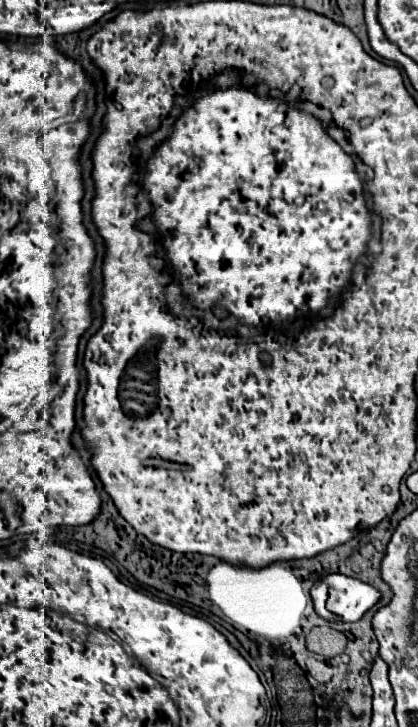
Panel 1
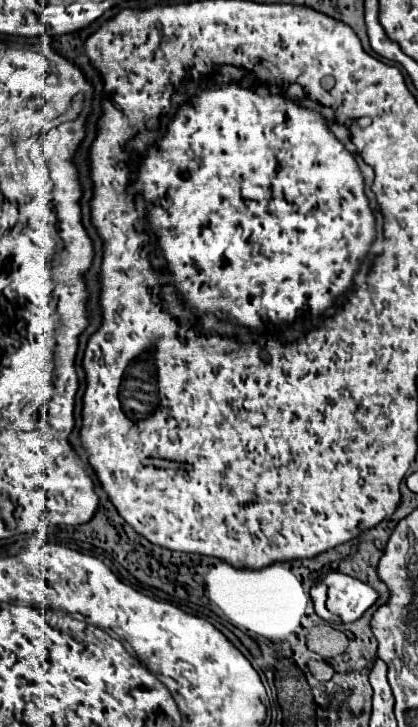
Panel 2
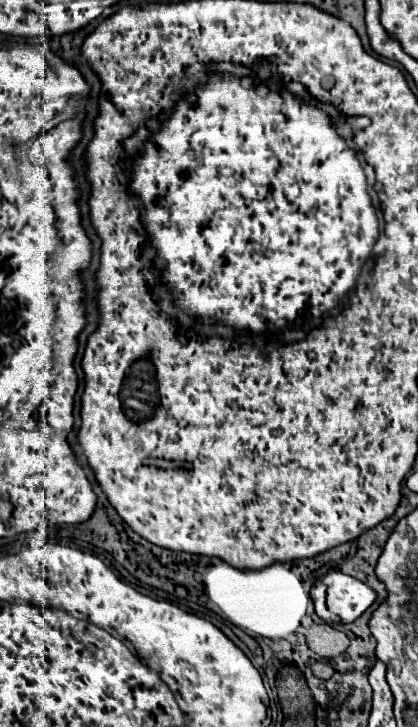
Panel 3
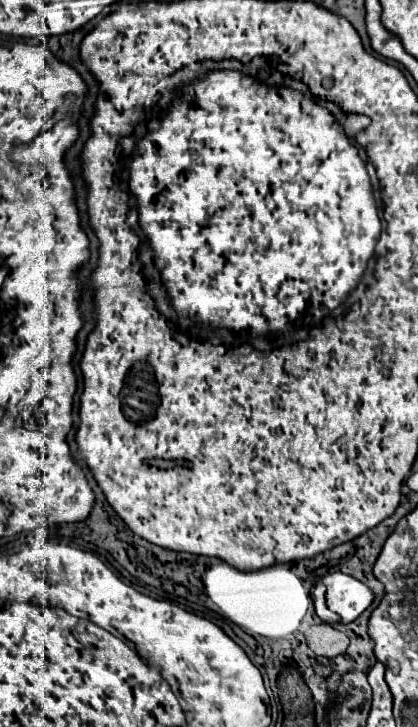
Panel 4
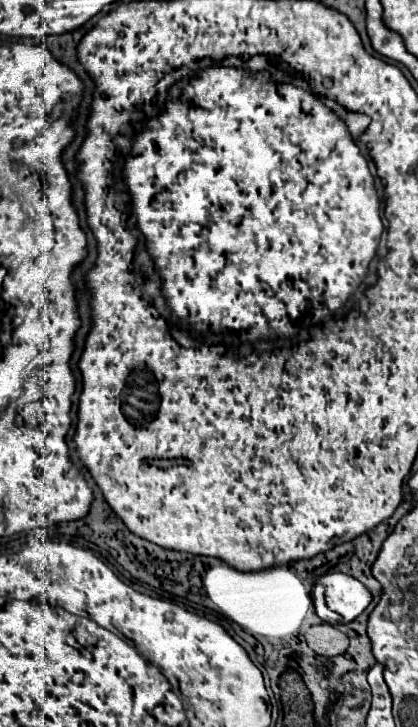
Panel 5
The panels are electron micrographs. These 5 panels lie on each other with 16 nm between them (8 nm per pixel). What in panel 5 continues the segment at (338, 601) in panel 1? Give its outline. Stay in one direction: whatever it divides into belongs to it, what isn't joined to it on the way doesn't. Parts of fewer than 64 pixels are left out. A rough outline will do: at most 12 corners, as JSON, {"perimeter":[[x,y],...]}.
{"perimeter":[[342,572],[326,574],[328,608],[344,624],[372,602],[362,582]]}

